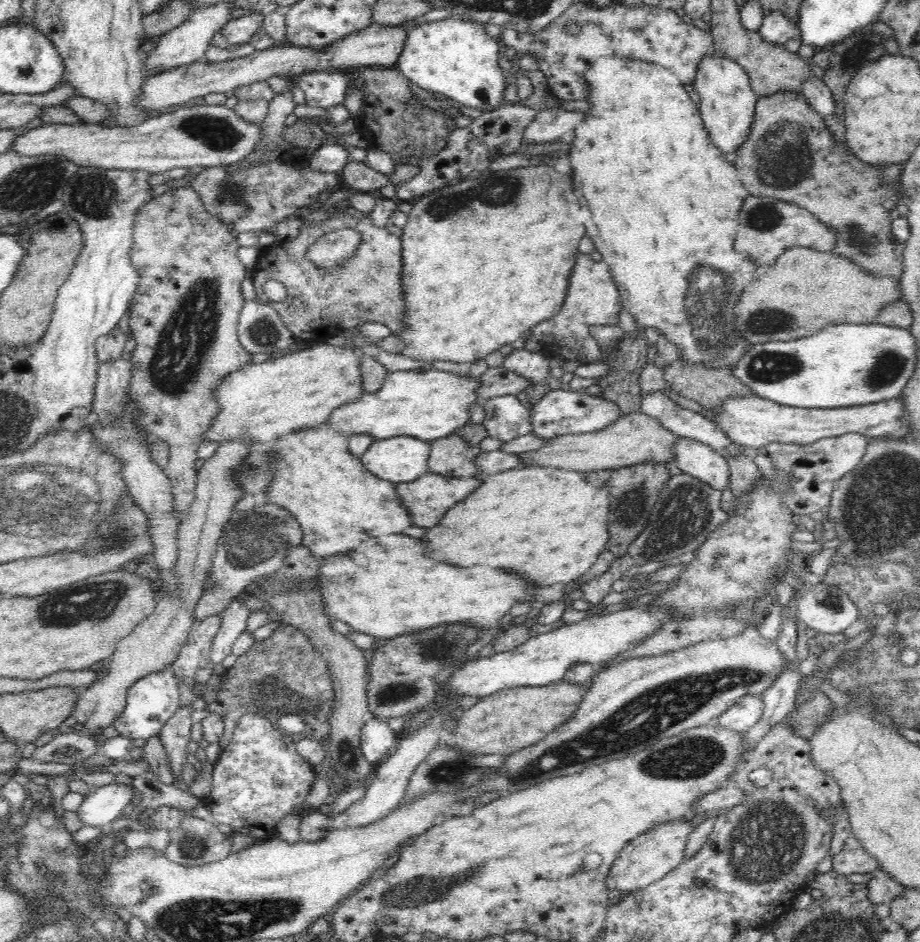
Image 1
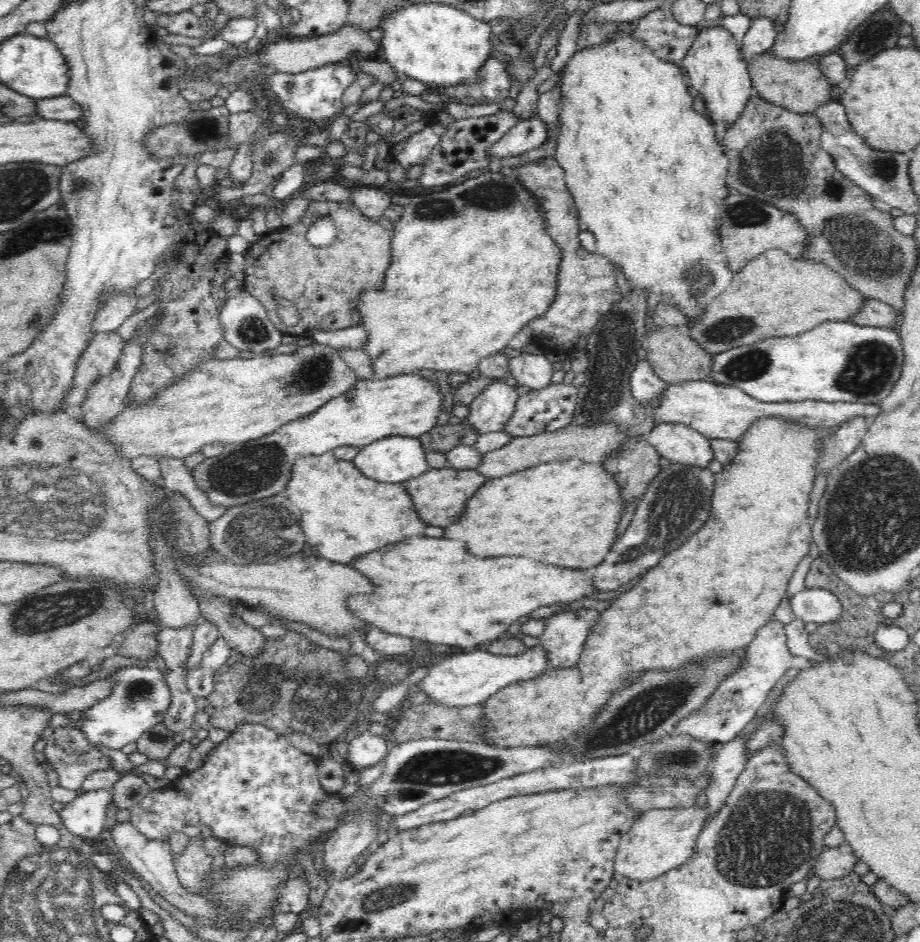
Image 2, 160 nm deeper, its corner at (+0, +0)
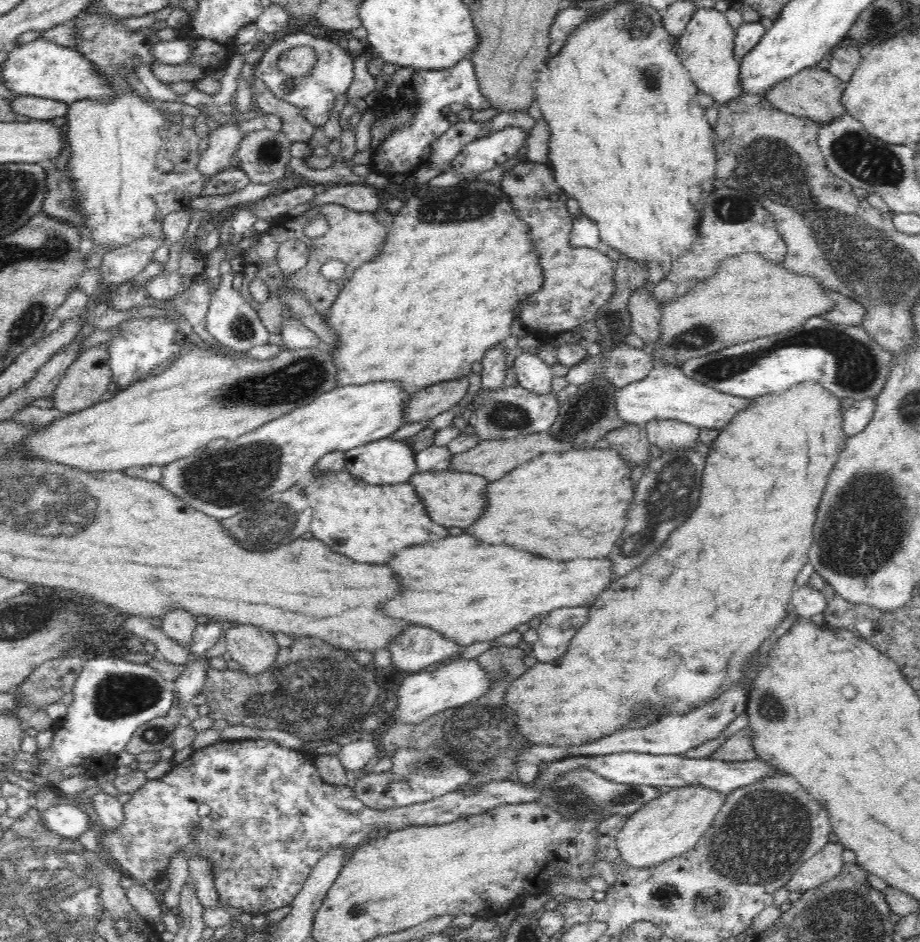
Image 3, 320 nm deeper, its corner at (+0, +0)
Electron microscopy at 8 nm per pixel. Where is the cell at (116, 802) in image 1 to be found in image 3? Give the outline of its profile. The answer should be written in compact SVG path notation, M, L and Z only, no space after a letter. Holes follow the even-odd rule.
M58 803L40 815L48 832L66 840L76 840L82 833L96 829L88 814L73 805Z

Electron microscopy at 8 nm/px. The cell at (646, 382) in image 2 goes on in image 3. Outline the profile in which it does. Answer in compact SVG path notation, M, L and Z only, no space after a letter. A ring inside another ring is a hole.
M628 343L611 344L611 349L607 351L601 351L584 362L575 359L575 365L569 368L567 374L563 374L566 380L580 386L590 380L605 378L619 389L626 383L642 380L656 367L643 348L635 348Z

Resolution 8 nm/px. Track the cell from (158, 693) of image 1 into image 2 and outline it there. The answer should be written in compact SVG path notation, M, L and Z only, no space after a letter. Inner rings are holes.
M155 665L146 668L120 667L108 677L113 682L111 693L93 704L93 707L83 710L80 730L92 746L120 750L126 744L138 740L146 730L163 722L171 705L171 692L165 674Z

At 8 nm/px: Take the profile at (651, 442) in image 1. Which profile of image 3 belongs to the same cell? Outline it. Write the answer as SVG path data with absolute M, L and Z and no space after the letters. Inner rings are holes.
M550 432L522 434L510 439L491 439L480 442L472 448L461 453L452 455L448 471L452 472L471 472L479 474L489 481L500 480L506 473L514 470L518 465L528 462L540 455L561 453L575 448L573 444L556 440Z

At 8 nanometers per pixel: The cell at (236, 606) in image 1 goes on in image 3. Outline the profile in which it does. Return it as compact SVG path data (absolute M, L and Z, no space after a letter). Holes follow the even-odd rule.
M206 657L197 661L188 661L186 670L173 681L173 689L175 690L175 698L179 702L179 706L188 705L192 698L200 694L203 689L207 670L210 668Z

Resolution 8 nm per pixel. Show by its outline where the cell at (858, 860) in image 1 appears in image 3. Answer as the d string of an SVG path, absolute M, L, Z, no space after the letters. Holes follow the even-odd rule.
M839 842L829 843L821 852L806 860L806 863L802 863L802 866L796 869L785 884L786 890L802 892L834 878L844 864L844 858L842 858L844 849Z

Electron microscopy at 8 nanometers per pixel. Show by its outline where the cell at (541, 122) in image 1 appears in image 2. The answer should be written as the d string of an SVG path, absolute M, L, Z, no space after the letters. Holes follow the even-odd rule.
M537 116L518 121L492 147L487 148L489 160L502 160L538 148L547 139L547 126Z

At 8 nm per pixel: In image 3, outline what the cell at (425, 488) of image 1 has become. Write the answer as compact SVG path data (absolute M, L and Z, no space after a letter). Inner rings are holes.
M448 470L438 472L420 472L413 474L410 483L418 493L420 501L424 503L424 508L430 518L442 526L458 526L458 528L468 528L482 516L486 510L486 480L479 474L471 472L450 472Z

